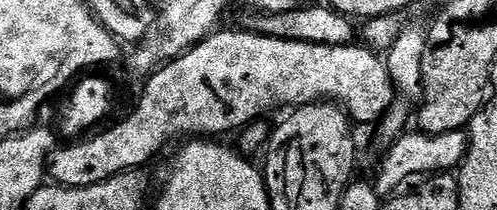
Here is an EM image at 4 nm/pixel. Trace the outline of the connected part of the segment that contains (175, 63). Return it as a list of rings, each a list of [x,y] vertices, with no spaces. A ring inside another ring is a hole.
[[[215,29],[211,32],[206,39],[201,40],[198,44],[192,47],[190,50],[184,52],[183,55],[177,56],[176,59],[172,59],[171,62],[164,63],[158,70],[151,73],[146,79],[146,82],[142,84],[141,90],[143,92],[139,95],[139,104],[135,107],[135,112],[132,113],[128,119],[120,121],[116,127],[108,129],[104,135],[95,135],[92,139],[87,139],[84,143],[81,141],[72,142],[72,147],[60,146],[58,150],[51,155],[49,160],[49,175],[58,186],[61,187],[88,187],[89,185],[97,185],[103,183],[107,179],[113,179],[116,175],[123,174],[124,171],[134,171],[136,169],[143,169],[150,159],[155,159],[163,150],[166,149],[170,143],[178,144],[180,141],[191,141],[196,137],[223,137],[219,135],[227,135],[230,131],[236,131],[236,133],[242,132],[246,128],[247,124],[254,123],[260,118],[259,115],[262,111],[270,109],[274,103],[288,103],[288,108],[294,109],[303,106],[304,103],[318,103],[320,101],[330,101],[343,108],[347,112],[348,116],[356,124],[359,123],[371,123],[371,125],[378,124],[379,120],[387,114],[392,103],[396,102],[397,92],[391,85],[391,78],[387,73],[387,64],[376,52],[372,51],[370,47],[366,45],[348,45],[345,47],[326,47],[320,43],[298,43],[292,39],[274,39],[268,35],[262,33],[256,33],[254,30],[248,29],[248,31],[221,31],[221,29]]]

